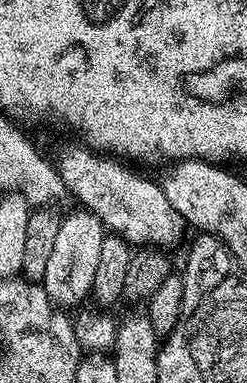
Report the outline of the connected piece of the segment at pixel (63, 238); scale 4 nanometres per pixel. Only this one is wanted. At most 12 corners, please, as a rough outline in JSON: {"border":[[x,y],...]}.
{"border":[[61,218],[40,282],[59,307],[91,296],[104,226]]}

